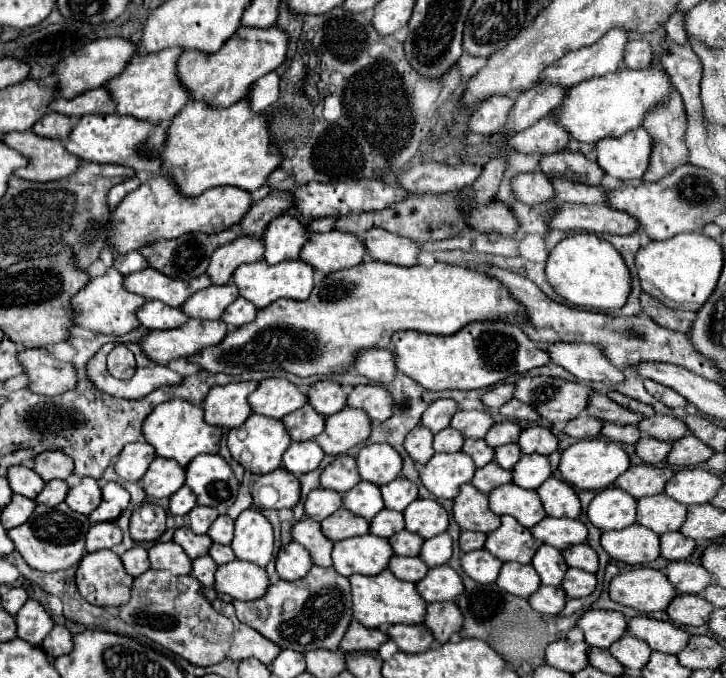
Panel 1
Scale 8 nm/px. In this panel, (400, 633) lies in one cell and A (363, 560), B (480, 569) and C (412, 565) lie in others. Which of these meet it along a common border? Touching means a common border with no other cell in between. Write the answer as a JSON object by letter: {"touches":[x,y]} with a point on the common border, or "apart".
{"A":"apart","B":"apart","C":"apart"}

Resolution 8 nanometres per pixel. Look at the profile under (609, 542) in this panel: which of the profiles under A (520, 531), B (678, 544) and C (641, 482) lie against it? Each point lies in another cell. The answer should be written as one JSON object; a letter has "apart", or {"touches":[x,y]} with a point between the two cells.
{"A":"apart","B":{"touches":[659,544]},"C":"apart"}

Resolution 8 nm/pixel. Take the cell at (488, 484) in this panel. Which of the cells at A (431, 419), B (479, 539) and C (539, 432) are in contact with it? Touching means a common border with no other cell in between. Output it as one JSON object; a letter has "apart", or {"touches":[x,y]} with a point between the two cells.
{"A":"apart","B":"apart","C":"apart"}

